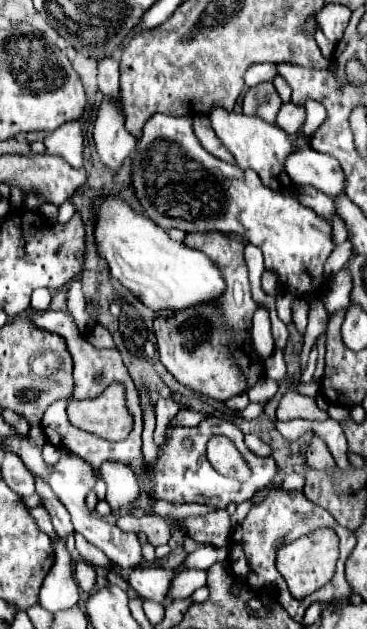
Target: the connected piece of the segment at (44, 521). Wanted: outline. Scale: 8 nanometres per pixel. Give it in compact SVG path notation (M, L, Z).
M42 506L30 508L28 512L30 512L30 516L34 516L34 520L36 520L36 524L38 524L38 528L40 528L42 532L46 532L48 536L54 536L54 534L56 534L56 532L54 532L54 528L52 528L50 516L48 516L48 512L46 512Z

